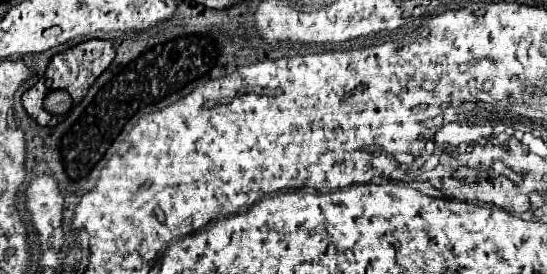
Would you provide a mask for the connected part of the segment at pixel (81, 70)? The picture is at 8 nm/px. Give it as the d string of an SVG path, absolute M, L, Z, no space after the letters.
M93 38L93 40L87 40L87 42L81 42L73 48L67 48L59 54L55 54L49 64L47 64L47 70L45 70L45 76L37 80L37 84L33 84L27 92L23 92L21 96L21 102L23 102L23 108L27 110L27 114L37 120L41 126L53 126L57 124L59 120L55 116L51 116L49 112L43 110L43 96L49 92L49 90L55 90L55 88L63 88L71 94L73 98L73 104L79 104L83 100L83 96L87 94L89 86L97 80L97 76L113 62L113 56L115 56L115 50L113 46L109 44L109 40L99 40L99 38Z

